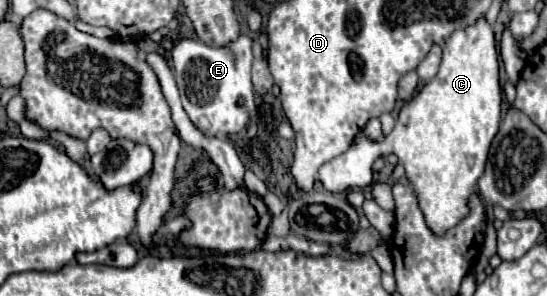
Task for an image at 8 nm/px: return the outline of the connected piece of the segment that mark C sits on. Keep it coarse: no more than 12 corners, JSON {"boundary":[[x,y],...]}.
{"boundary":[[486,17],[382,141],[358,133],[320,169],[328,193],[372,185],[396,155],[434,233],[468,213],[500,127]]}

